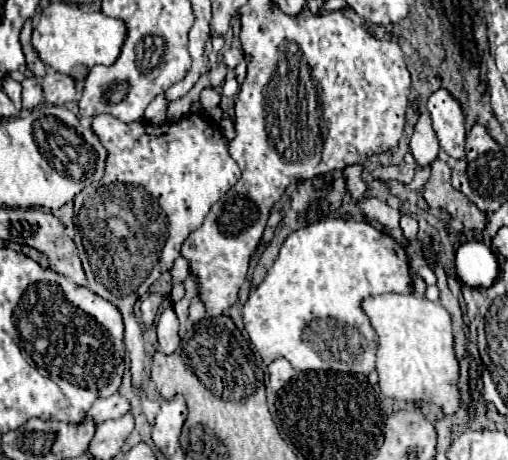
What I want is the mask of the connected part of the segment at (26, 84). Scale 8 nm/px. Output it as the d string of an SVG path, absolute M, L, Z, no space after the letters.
M25 78L21 82L21 86L23 86L23 94L21 94L23 108L31 110L31 108L35 108L37 104L43 102L43 88L41 88L37 78Z

